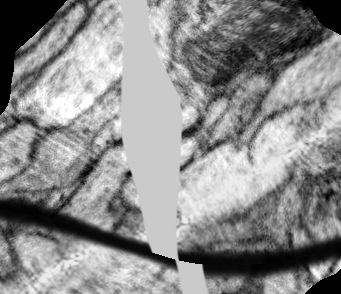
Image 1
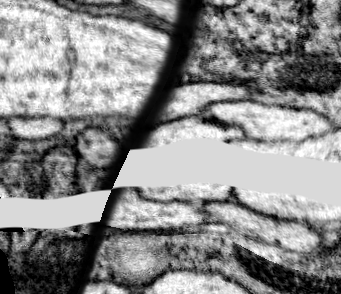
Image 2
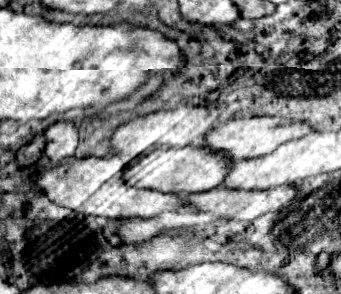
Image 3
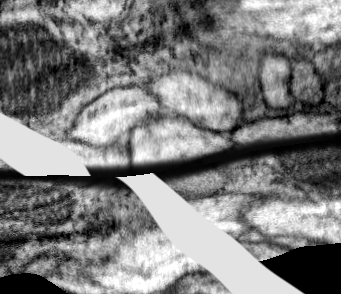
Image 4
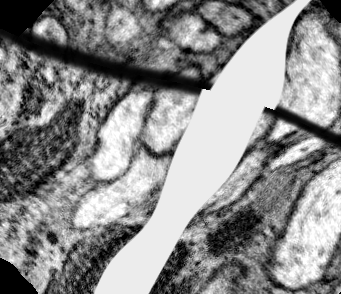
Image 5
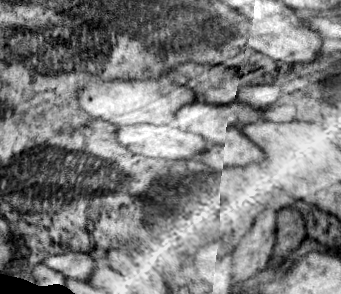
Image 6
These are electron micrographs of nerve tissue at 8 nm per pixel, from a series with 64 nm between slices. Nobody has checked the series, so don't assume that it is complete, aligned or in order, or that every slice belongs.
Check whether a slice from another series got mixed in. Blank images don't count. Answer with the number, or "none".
none

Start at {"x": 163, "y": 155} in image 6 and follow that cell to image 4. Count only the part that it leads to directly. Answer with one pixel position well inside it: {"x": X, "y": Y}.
{"x": 118, "y": 110}

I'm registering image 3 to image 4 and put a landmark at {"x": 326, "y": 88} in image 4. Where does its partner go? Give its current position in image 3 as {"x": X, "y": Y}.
{"x": 16, "y": 148}

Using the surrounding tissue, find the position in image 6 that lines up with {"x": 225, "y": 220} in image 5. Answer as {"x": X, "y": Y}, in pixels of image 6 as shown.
{"x": 162, "y": 38}

